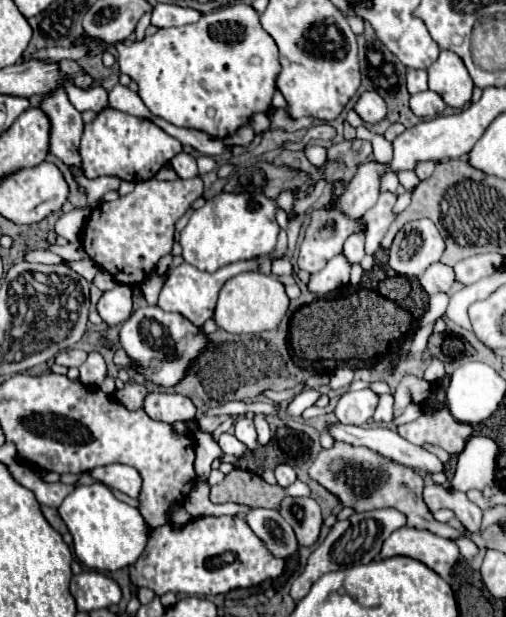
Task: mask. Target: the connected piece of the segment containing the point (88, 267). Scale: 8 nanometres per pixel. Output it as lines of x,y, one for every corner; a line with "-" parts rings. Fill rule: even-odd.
79,259
79,261
63,261
67,267
71,267
75,273
79,273
81,277
85,277
89,283
93,281
95,273
97,273
97,265
91,259

